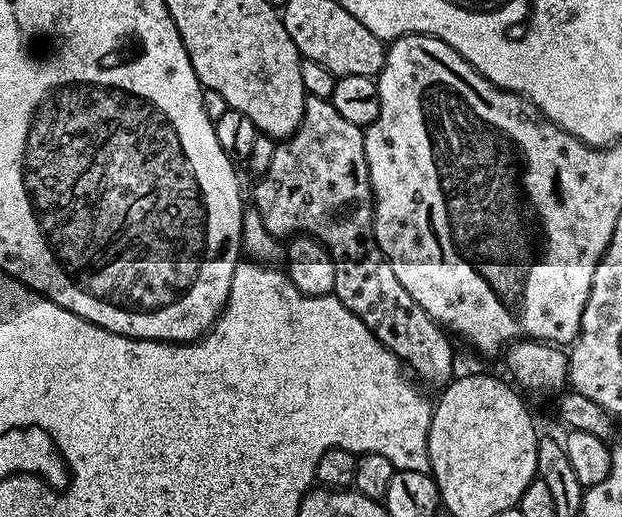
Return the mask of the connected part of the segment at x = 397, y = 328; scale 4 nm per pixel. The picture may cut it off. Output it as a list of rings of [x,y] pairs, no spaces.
[[[308,97],[301,125],[292,136],[277,144],[271,166],[267,166],[267,170],[260,173],[258,180],[261,181],[253,188],[251,204],[257,208],[263,226],[270,234],[278,238],[304,234],[312,236],[317,243],[322,244],[333,259],[333,292],[339,302],[343,302],[343,306],[347,306],[351,314],[359,317],[367,330],[371,330],[371,334],[375,334],[375,338],[379,338],[379,342],[387,346],[387,350],[391,350],[402,365],[408,366],[411,372],[413,367],[412,375],[418,381],[426,380],[429,384],[437,384],[436,386],[448,384],[454,372],[453,348],[449,345],[450,337],[446,329],[440,327],[436,320],[432,320],[417,305],[415,298],[411,298],[411,294],[403,290],[403,282],[395,278],[395,270],[391,270],[391,266],[385,261],[385,255],[379,250],[373,236],[373,187],[369,181],[365,133],[362,128],[341,117],[339,110],[335,110],[335,106],[328,99]]]

